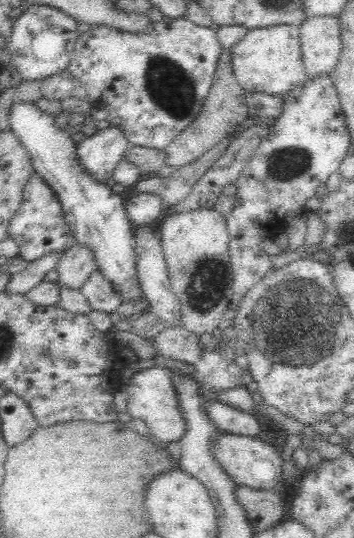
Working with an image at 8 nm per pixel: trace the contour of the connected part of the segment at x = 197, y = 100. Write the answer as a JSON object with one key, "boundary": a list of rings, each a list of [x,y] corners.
{"boundary":[[[181,17],[151,21],[145,32],[129,33],[107,26],[94,26],[77,38],[66,70],[83,84],[88,102],[105,110],[110,124],[121,128],[131,146],[165,151],[166,146],[200,113],[213,86],[222,52],[215,29],[197,26]]]}

